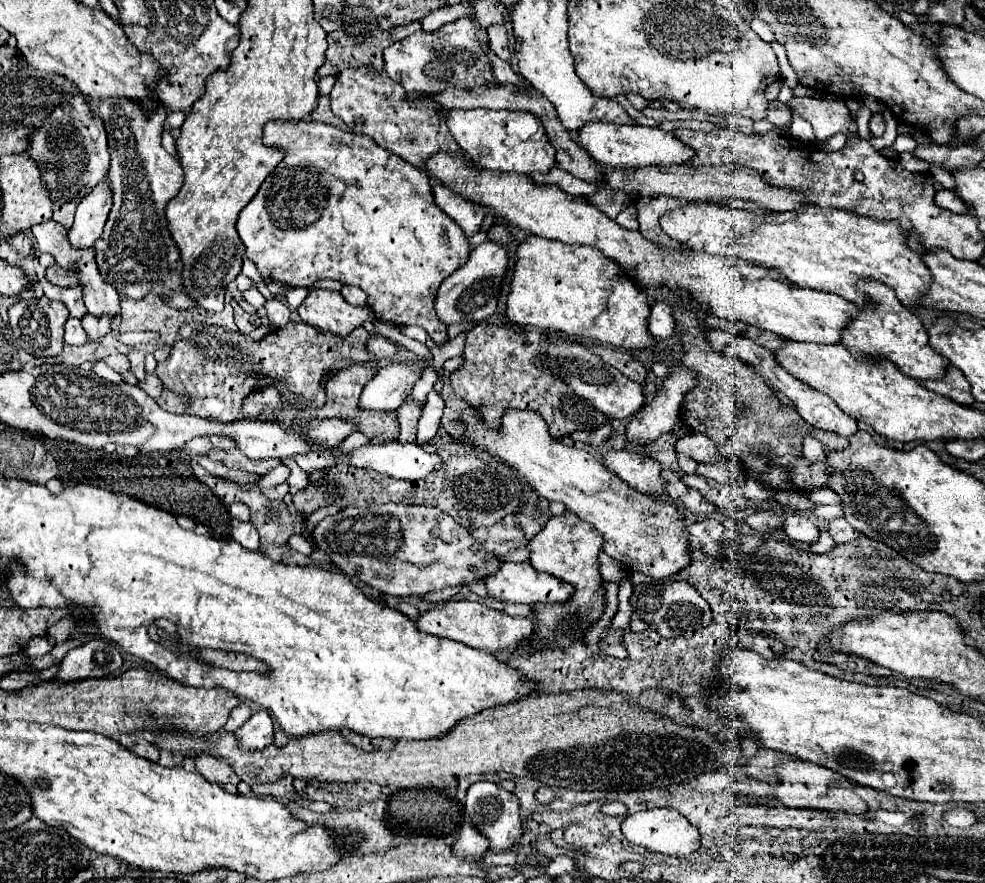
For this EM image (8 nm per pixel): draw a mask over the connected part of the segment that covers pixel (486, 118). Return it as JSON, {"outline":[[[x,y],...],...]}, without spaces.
{"outline":[[[454,109],[448,115],[448,127],[452,129],[452,137],[456,143],[464,149],[464,153],[470,155],[470,159],[480,167],[480,169],[490,169],[490,171],[506,171],[506,173],[520,173],[528,175],[534,171],[548,173],[554,167],[554,149],[546,137],[544,131],[540,131],[540,121],[526,111],[494,111],[494,109]]]}

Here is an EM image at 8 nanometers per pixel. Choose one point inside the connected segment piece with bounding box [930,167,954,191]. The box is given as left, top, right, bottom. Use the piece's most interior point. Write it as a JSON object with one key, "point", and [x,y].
{"point":[944,178]}

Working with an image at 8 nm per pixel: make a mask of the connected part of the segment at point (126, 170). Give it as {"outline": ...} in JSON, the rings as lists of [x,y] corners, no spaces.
{"outline":[[[132,101],[88,103],[96,105],[96,115],[104,117],[108,151],[112,155],[108,177],[114,193],[114,205],[104,225],[104,233],[94,245],[98,269],[102,277],[126,297],[170,297],[174,291],[182,289],[184,265],[180,251],[168,231],[164,209],[184,185],[184,171],[178,159],[168,155],[160,145],[166,109],[160,105],[160,113],[144,121],[144,113],[140,113]]]}

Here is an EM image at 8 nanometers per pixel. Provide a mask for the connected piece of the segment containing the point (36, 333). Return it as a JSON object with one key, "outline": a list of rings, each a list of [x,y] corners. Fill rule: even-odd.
{"outline":[[[46,295],[20,299],[8,309],[8,317],[10,317],[10,327],[18,339],[18,345],[26,353],[32,353],[36,357],[54,357],[62,353],[64,323],[68,319],[68,309],[64,309],[64,303],[48,299]]]}

